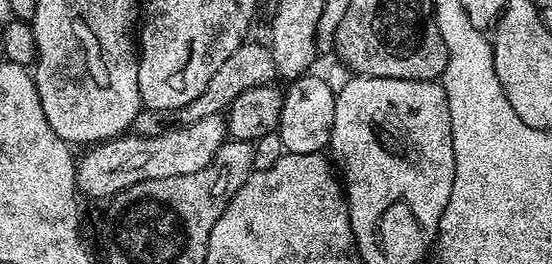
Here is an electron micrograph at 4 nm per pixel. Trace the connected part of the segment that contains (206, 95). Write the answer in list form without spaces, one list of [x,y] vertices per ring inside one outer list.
[[[245,42],[241,46],[237,46],[237,50],[233,50],[233,54],[229,54],[229,58],[225,58],[225,63],[217,69],[217,74],[213,74],[213,78],[209,78],[205,90],[201,90],[201,94],[197,94],[197,98],[193,98],[193,102],[185,102],[185,106],[174,108],[172,112],[140,110],[133,125],[134,135],[155,136],[168,126],[201,122],[201,118],[209,118],[209,114],[226,113],[227,107],[233,102],[233,98],[237,98],[237,94],[245,94],[245,90],[249,90],[253,86],[272,83],[276,79],[277,73],[270,47],[266,43],[251,43]]]

